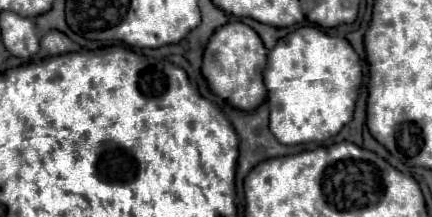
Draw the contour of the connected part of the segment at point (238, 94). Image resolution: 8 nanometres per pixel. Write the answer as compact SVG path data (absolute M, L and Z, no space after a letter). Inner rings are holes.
M240 21L226 23L220 29L216 29L212 39L208 41L208 47L204 51L202 73L210 89L218 97L230 101L240 111L254 111L266 99L266 87L262 79L266 67L266 55L268 49L264 47L260 35L252 27Z

